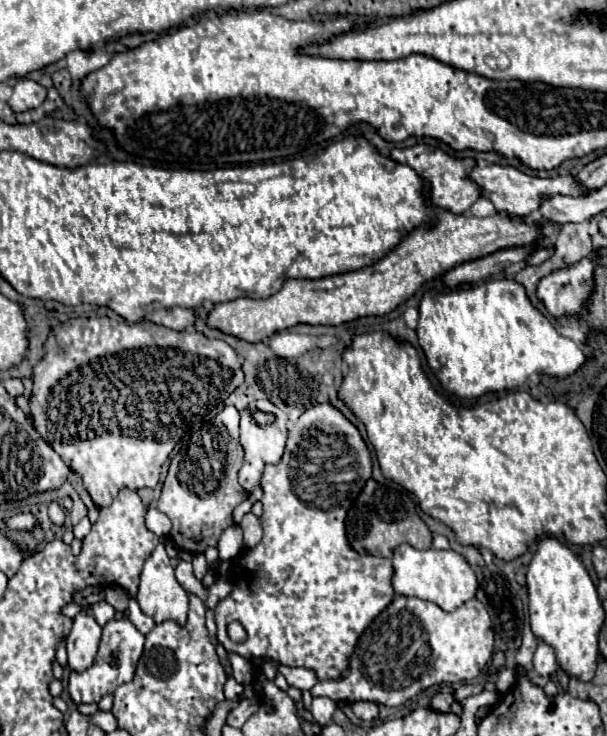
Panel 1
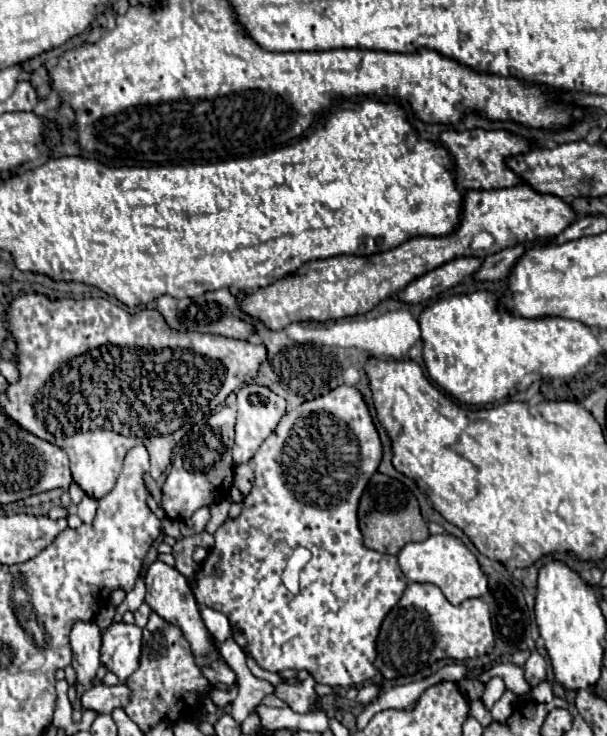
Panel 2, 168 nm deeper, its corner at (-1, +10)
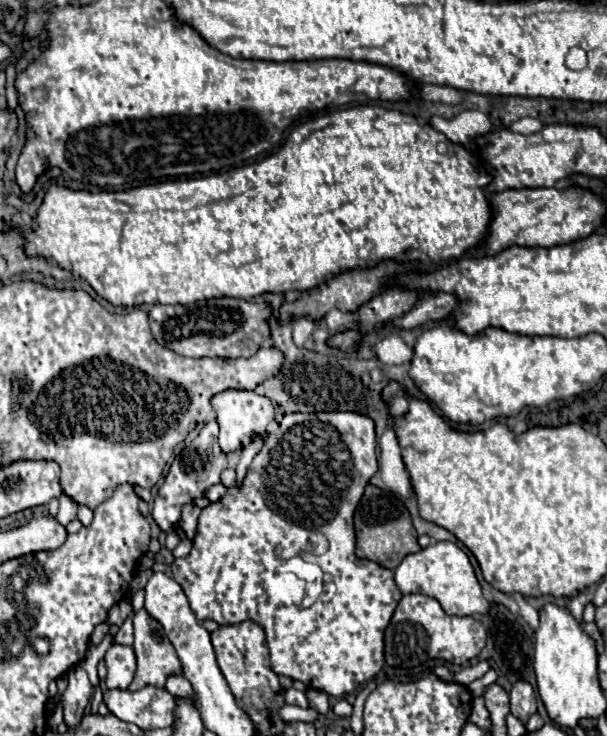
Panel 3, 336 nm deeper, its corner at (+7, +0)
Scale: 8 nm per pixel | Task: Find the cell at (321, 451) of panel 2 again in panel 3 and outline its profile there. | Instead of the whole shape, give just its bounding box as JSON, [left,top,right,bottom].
[170,411,402,697]

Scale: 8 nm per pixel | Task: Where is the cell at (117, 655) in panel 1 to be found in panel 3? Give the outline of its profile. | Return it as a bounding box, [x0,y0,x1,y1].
[104,643,136,689]

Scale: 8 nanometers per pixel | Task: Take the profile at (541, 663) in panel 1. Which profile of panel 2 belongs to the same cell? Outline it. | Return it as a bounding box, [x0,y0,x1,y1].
[524,653,546,687]

